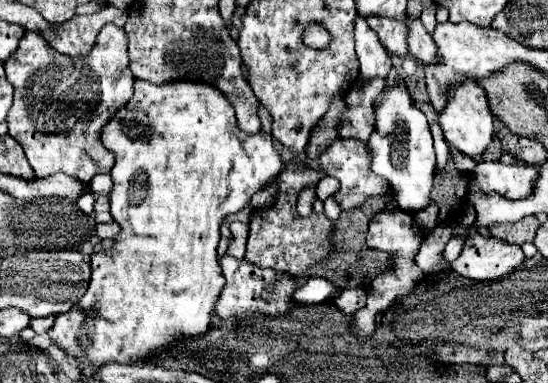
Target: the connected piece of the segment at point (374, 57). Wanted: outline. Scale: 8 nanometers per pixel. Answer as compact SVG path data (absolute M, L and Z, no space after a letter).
M356 18L356 54L360 60L360 78L374 80L386 78L392 68L390 54L382 48L378 36L364 18Z

